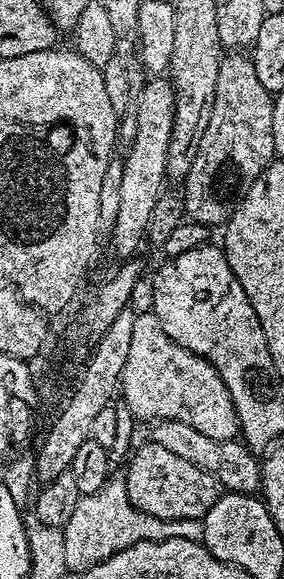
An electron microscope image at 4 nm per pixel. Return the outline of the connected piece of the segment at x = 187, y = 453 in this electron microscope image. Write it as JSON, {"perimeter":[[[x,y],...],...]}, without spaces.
{"perimeter":[[[157,420],[150,425],[150,443],[157,446],[165,446],[177,458],[185,458],[185,462],[193,462],[193,466],[201,466],[209,474],[217,478],[220,489],[229,492],[246,492],[255,494],[261,488],[261,460],[256,453],[252,452],[242,439],[218,440],[209,438],[193,430],[193,426],[185,426],[185,422],[176,420]]]}

